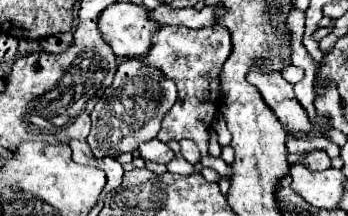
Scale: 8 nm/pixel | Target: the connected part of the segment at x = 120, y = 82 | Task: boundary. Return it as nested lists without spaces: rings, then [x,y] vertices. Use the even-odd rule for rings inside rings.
[[[142,57],[126,59],[122,65],[118,65],[114,83],[104,91],[92,111],[92,131],[88,135],[92,153],[96,157],[114,157],[114,153],[136,151],[140,143],[146,143],[158,135],[164,115],[172,109],[176,99],[176,83],[160,69],[148,67]]]

